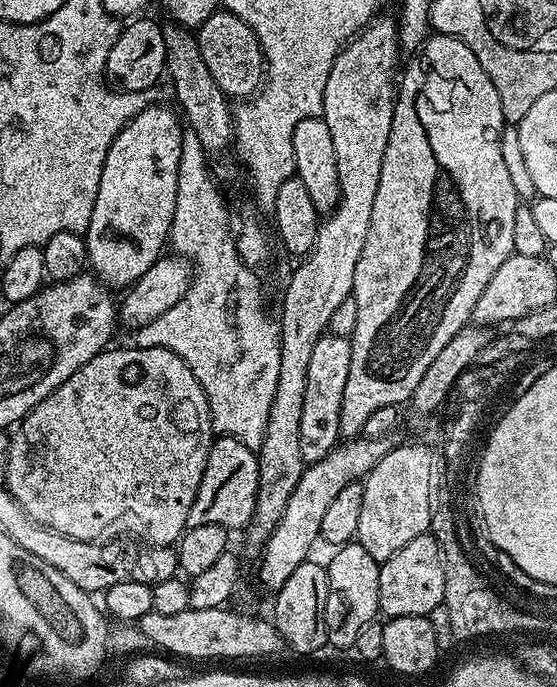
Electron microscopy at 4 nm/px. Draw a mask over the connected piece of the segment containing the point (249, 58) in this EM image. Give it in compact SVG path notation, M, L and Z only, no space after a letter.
M218 10L206 18L194 32L198 42L198 50L202 50L202 59L214 82L224 91L229 98L248 98L261 87L266 76L266 61L264 52L260 49L258 38L242 18L238 18L233 12Z

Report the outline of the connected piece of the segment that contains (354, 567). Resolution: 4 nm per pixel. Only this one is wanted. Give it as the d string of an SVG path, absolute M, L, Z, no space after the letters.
M355 542L335 549L332 561L327 561L328 593L326 594L326 634L328 644L336 648L355 649L362 626L373 623L380 612L378 578L381 561L370 558L366 550Z

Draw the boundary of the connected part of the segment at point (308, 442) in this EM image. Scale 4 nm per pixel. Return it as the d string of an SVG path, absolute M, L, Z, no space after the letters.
M326 334L318 338L318 346L314 346L306 373L306 394L302 398L302 422L298 434L298 450L305 465L322 462L322 458L341 443L342 390L346 390L346 378L350 378L351 353L352 342L347 336Z

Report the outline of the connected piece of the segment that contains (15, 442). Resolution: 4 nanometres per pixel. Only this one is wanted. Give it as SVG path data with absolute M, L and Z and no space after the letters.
M109 347L100 352L86 366L79 368L62 386L58 386L38 406L28 411L27 416L15 425L8 446L8 493L22 506L22 510L30 519L37 520L47 528L58 530L70 538L99 541L107 528L115 524L129 524L137 537L143 538L152 546L172 546L180 539L188 527L190 506L194 506L194 498L198 494L198 486L202 482L202 470L206 470L206 458L214 439L212 415L206 394L202 386L194 378L194 374L186 366L181 356L175 356L169 348L115 348Z

